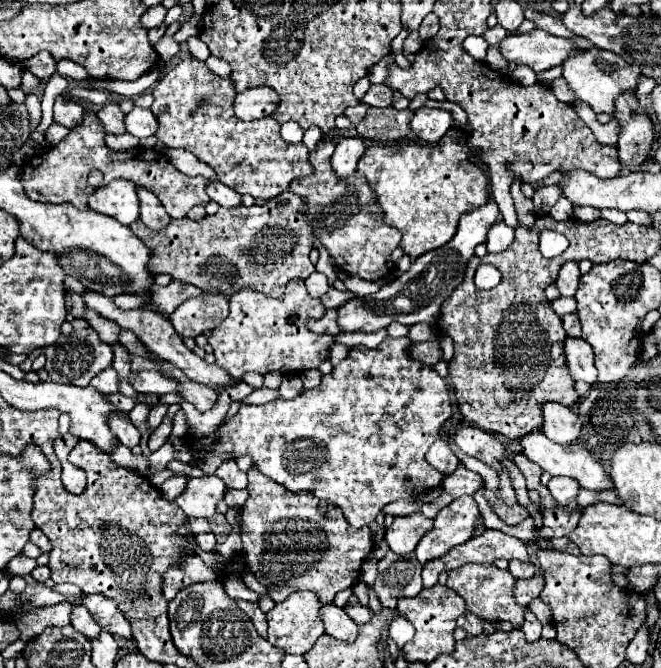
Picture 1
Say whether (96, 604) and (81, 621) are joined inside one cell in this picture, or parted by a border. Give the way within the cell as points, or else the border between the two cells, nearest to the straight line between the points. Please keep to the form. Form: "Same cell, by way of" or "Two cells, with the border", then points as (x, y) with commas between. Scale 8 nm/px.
Two cells, with the border (80, 602), (82, 605), (86, 606), (86, 609), (88, 609), (90, 615), (96, 620), (96, 623), (100, 625), (101, 630)

